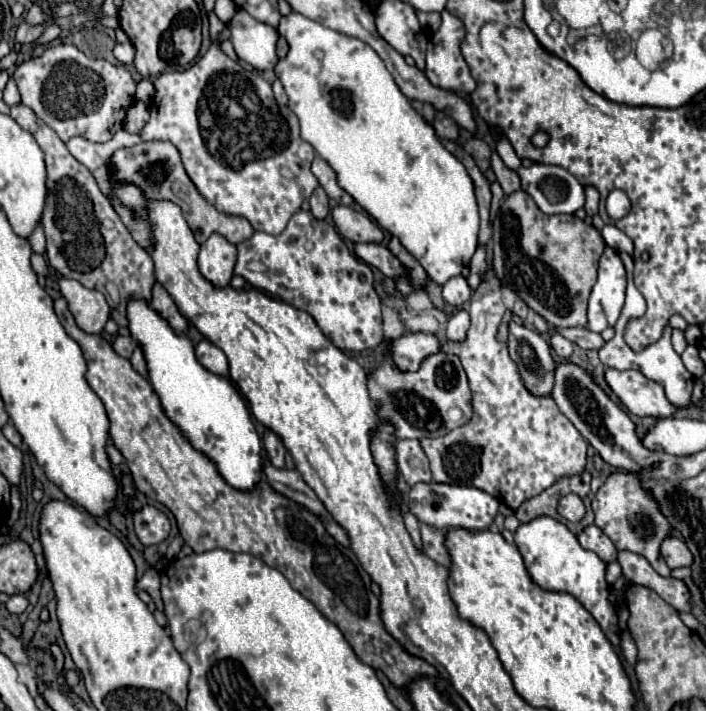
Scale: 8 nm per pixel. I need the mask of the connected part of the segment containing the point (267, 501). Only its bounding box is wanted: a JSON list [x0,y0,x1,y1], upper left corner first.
[55,297,437,687]

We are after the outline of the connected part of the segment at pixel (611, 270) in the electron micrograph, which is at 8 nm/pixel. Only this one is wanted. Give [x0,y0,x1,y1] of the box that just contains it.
[587,245,625,333]

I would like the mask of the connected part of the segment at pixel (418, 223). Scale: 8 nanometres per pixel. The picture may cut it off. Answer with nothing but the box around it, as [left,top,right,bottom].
[275,11,479,285]

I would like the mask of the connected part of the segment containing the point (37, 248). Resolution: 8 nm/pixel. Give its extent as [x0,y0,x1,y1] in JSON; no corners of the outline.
[29,225,45,253]

